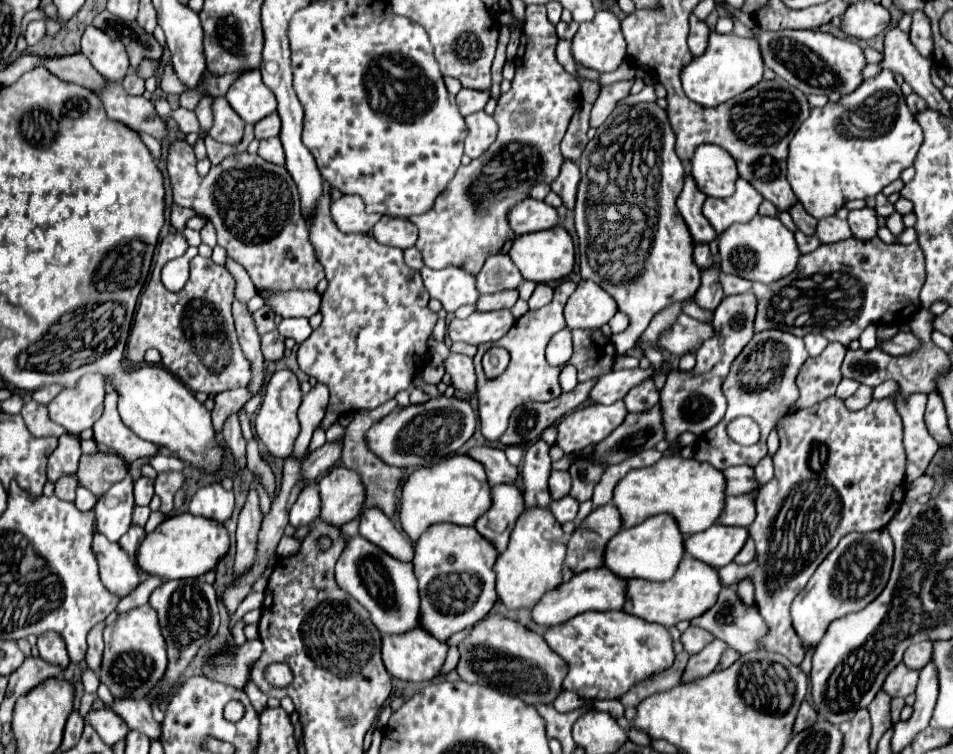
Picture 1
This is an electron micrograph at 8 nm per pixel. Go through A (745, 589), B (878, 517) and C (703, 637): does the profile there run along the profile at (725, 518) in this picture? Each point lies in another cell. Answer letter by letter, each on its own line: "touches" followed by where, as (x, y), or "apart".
A: apart
B: touches (755, 510)
C: apart

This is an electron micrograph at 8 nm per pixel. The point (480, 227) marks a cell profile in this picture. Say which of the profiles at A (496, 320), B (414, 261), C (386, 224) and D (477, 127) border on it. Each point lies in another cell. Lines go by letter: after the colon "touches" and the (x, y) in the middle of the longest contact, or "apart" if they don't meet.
A: apart
B: touches (420, 254)
C: touches (416, 230)
D: touches (493, 142)

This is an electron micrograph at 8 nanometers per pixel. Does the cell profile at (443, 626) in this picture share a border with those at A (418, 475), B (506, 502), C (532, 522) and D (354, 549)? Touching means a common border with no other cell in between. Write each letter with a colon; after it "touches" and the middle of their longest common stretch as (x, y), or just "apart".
A: touches (443, 522)
B: touches (486, 539)
C: touches (495, 576)
D: touches (418, 593)

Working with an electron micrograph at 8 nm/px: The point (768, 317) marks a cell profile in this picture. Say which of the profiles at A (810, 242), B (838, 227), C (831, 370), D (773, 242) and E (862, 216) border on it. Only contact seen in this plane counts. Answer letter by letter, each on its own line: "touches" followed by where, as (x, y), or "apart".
A: touches (811, 251)
B: touches (837, 241)
C: touches (839, 343)
D: touches (782, 277)
E: touches (864, 239)

